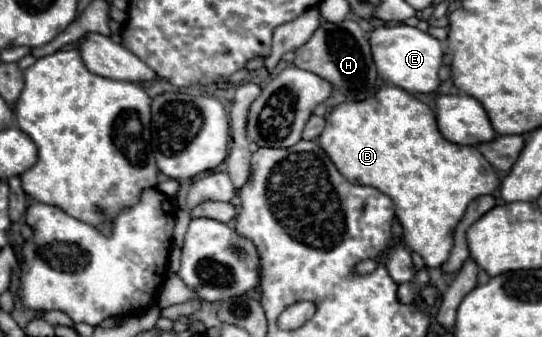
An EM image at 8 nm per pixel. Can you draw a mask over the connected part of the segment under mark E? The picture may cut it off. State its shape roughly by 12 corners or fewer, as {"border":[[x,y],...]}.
{"border":[[414,26],[368,34],[378,76],[434,92],[442,44]]}

